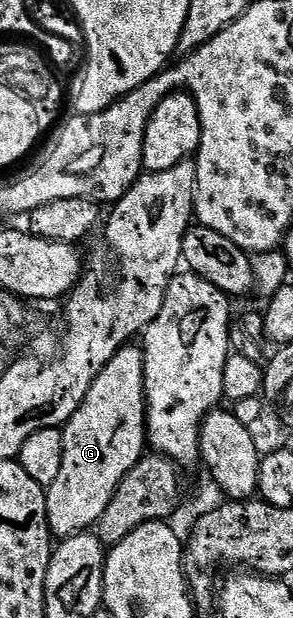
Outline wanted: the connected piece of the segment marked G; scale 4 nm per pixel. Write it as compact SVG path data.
M126 344L119 352L115 352L115 356L111 356L108 364L98 372L83 404L63 427L63 464L55 484L48 486L45 492L50 535L60 540L96 527L107 504L111 504L111 496L115 496L115 488L119 488L123 476L127 476L127 472L135 468L146 450L145 351L140 345Z

